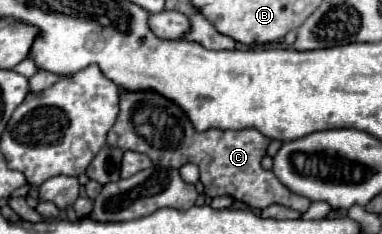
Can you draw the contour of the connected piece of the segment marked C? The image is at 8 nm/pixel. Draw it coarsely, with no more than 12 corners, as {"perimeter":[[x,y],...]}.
{"perimeter":[[156,90],[120,94],[108,144],[200,168],[210,198],[306,212],[254,128],[196,132]]}

